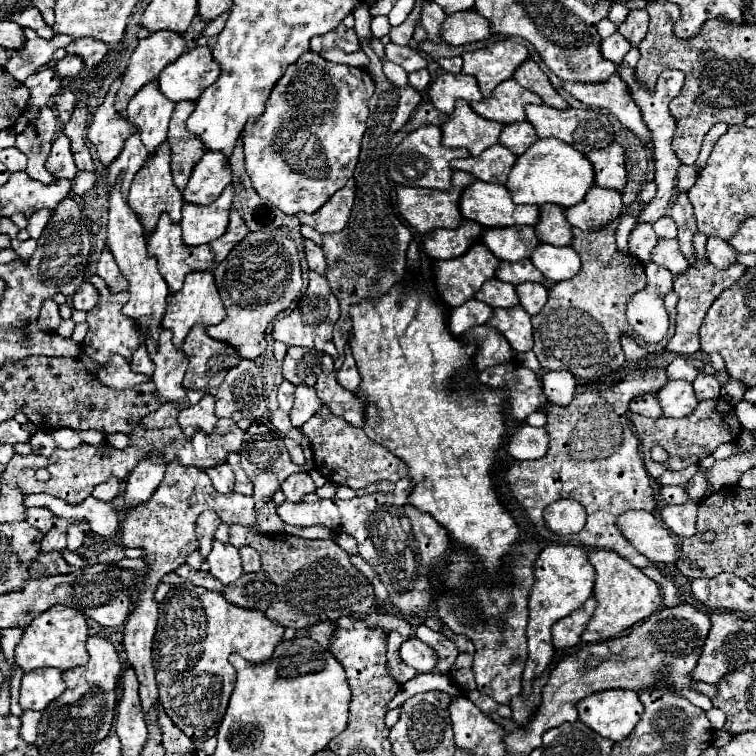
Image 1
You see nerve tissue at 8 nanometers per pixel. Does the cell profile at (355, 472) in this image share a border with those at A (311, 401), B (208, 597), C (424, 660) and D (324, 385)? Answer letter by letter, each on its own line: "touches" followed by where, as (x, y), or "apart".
A: touches (311, 416)
B: apart
C: apart
D: touches (341, 417)

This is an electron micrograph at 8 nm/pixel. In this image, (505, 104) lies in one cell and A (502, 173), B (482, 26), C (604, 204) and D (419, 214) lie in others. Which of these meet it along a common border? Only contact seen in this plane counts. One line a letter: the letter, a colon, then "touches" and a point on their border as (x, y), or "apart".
A: apart
B: apart
C: apart
D: apart

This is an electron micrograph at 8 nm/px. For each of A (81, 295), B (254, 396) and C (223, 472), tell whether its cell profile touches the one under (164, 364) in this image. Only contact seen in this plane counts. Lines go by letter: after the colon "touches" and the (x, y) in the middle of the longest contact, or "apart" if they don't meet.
A: apart
B: apart
C: apart

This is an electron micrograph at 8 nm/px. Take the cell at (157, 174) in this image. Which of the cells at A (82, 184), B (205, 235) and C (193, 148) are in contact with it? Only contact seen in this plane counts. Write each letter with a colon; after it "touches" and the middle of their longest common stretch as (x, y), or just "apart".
A: apart
B: touches (180, 212)
C: touches (170, 167)

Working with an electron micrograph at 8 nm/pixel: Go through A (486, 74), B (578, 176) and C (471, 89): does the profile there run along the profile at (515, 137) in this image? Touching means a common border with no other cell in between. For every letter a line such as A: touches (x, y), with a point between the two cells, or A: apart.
A: apart
B: touches (528, 148)
C: apart

